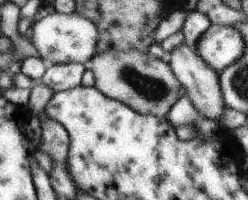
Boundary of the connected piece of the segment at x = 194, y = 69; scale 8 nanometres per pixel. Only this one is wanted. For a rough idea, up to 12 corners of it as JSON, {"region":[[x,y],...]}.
{"region":[[185,42],[170,68],[206,119],[226,107],[219,74]]}

